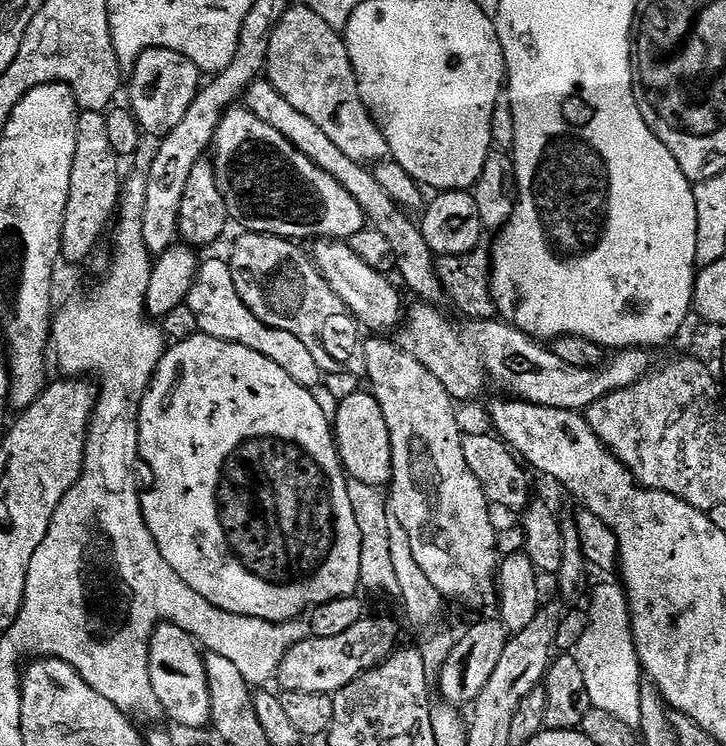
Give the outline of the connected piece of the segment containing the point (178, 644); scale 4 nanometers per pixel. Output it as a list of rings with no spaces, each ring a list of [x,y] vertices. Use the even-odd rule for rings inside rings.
[[[159,624],[150,638],[148,665],[150,686],[154,686],[154,698],[162,706],[164,716],[184,728],[208,728],[210,714],[210,686],[206,682],[205,653],[201,645],[182,626]]]

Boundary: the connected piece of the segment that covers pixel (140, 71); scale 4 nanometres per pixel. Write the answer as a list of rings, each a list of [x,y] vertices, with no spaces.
[[[151,48],[140,55],[136,64],[130,69],[132,85],[127,85],[127,103],[130,111],[136,115],[140,123],[140,131],[145,137],[156,136],[163,138],[186,118],[186,110],[190,110],[190,102],[200,92],[202,87],[202,73],[200,67],[190,58],[178,54],[174,50],[165,48]]]

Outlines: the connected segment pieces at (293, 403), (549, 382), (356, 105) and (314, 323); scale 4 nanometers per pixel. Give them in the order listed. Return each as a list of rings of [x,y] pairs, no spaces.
[[[203,334],[175,341],[165,351],[152,375],[152,384],[142,398],[139,459],[148,463],[148,468],[156,479],[152,492],[143,493],[142,503],[144,521],[154,542],[158,542],[158,550],[162,550],[162,558],[170,562],[170,570],[174,570],[174,574],[178,574],[178,578],[182,578],[182,582],[186,582],[190,590],[202,594],[202,598],[206,598],[206,602],[210,602],[215,608],[221,608],[230,614],[242,614],[282,624],[285,620],[303,617],[309,610],[334,598],[357,595],[361,587],[359,562],[362,536],[354,519],[353,507],[350,506],[347,490],[349,477],[340,462],[340,453],[336,451],[336,438],[330,417],[322,414],[309,389],[298,386],[298,382],[294,382],[294,378],[290,378],[290,374],[286,374],[282,366],[270,362],[270,358],[258,354],[258,350],[250,350],[246,346]]]
[[[423,302],[413,303],[413,308],[407,309],[402,323],[395,329],[394,343],[404,352],[410,353],[419,364],[426,366],[430,374],[434,374],[442,386],[452,396],[453,401],[475,401],[479,392],[489,384],[497,388],[497,393],[507,394],[517,400],[525,400],[538,406],[546,406],[554,410],[570,410],[583,413],[594,402],[606,398],[612,392],[623,388],[629,388],[649,375],[652,360],[647,351],[642,348],[625,348],[609,355],[598,368],[583,368],[582,366],[570,366],[570,362],[562,362],[558,354],[552,351],[547,343],[528,336],[522,330],[518,330],[513,324],[500,318],[490,320],[468,320],[455,324],[447,320],[439,311],[439,307]]]
[[[292,6],[278,22],[270,36],[266,78],[294,110],[306,114],[354,162],[368,166],[389,159],[386,138],[362,102],[343,35],[326,26],[314,10]]]
[[[244,232],[236,240],[230,255],[230,267],[234,286],[238,286],[238,294],[252,313],[266,326],[274,326],[278,330],[286,330],[286,334],[294,334],[306,350],[310,350],[314,362],[318,362],[321,373],[351,373],[359,377],[366,376],[365,350],[360,346],[361,325],[348,308],[330,290],[326,278],[316,268],[316,262],[307,251],[303,252],[299,243],[286,240],[282,236],[267,236],[261,232]]]

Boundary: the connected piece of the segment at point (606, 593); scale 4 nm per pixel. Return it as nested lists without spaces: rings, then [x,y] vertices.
[[[619,583],[598,585],[590,596],[586,615],[585,632],[574,649],[574,655],[582,666],[592,706],[609,712],[630,728],[639,729],[642,669],[633,644],[632,615],[627,592]]]

